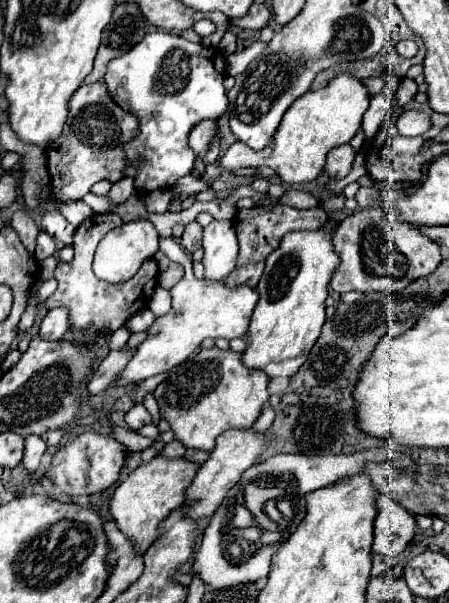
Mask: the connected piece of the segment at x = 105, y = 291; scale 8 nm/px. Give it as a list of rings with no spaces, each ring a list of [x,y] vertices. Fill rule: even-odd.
[[[94,214],[90,218],[86,218],[74,234],[74,260],[64,264],[60,262],[54,270],[54,278],[58,280],[58,288],[56,292],[46,300],[46,308],[54,308],[54,306],[66,306],[70,312],[70,322],[72,328],[82,328],[82,330],[90,330],[90,332],[98,332],[98,330],[108,330],[114,332],[116,328],[120,328],[130,316],[134,316],[136,312],[144,310],[148,306],[148,300],[154,292],[156,286],[156,274],[158,274],[158,266],[154,260],[146,260],[140,270],[130,278],[130,282],[122,282],[122,284],[110,284],[110,282],[102,282],[100,278],[94,276],[92,272],[92,258],[96,252],[98,242],[114,228],[120,226],[122,220],[116,214]]]

